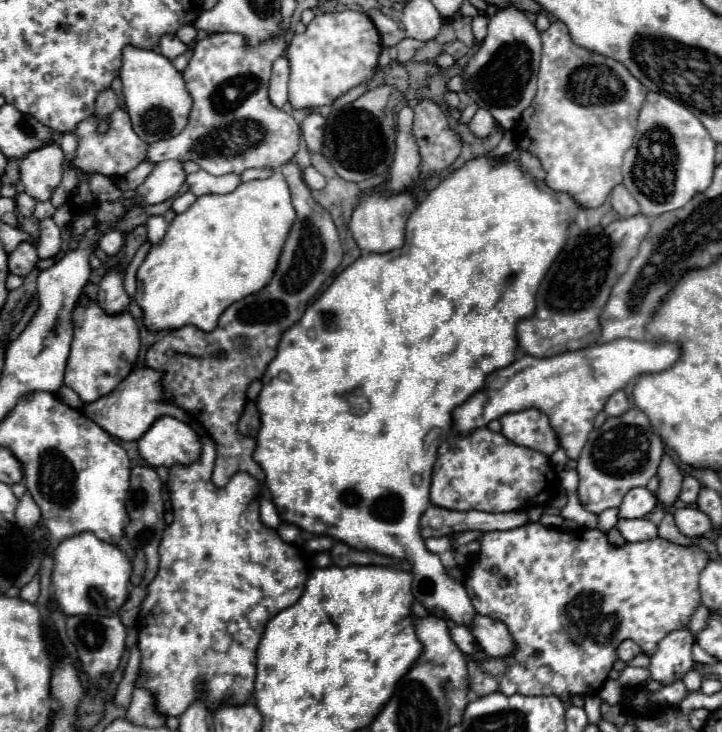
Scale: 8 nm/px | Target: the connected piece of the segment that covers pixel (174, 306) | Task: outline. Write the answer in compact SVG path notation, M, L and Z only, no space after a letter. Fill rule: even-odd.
M274 171L268 179L240 183L238 189L226 195L198 197L188 211L174 217L166 237L158 245L152 245L138 269L138 277L144 283L144 299L140 307L144 311L146 327L152 331L166 331L196 325L202 331L212 331L218 325L218 317L231 304L266 287L266 281L274 275L278 253L282 253L282 245L286 243L286 233L290 233L294 217L296 211L290 201L290 189L280 171Z

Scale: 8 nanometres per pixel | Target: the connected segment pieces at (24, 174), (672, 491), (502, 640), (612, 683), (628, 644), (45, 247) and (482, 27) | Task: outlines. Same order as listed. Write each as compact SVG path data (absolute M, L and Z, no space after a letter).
M58 141L44 145L42 149L30 151L20 159L20 181L26 187L26 193L36 201L50 199L52 191L62 179L64 151Z
M664 455L662 463L658 467L658 477L660 477L660 487L658 487L658 505L670 507L676 503L680 489L682 489L682 475L678 465Z
M476 615L468 629L476 637L482 651L490 657L504 657L504 655L510 655L514 649L508 627L502 621L494 621L490 617Z
M608 679L608 681L602 685L602 689L598 691L600 699L602 699L604 703L608 703L608 705L618 705L618 703L622 701L622 693L624 693L624 689L622 689L622 685L620 685L616 679Z
M622 641L620 645L618 645L618 649L616 649L616 653L618 653L618 659L622 659L624 663L628 663L632 657L636 657L638 653L640 653L642 649L634 643L634 641Z
M46 217L40 221L40 239L38 239L38 255L40 257L54 257L60 251L60 229L52 221L52 217Z
M486 15L474 17L474 21L472 21L472 31L474 31L474 37L476 37L478 43L486 37L486 25L488 25L488 17L486 17Z

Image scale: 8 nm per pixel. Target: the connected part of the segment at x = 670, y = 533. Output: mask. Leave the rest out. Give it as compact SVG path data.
M668 511L668 513L664 515L664 519L662 519L662 523L660 523L660 527L658 527L658 535L660 535L662 539L672 541L672 543L678 543L678 545L692 545L692 543L698 541L698 539L690 539L690 537L686 537L686 535L682 535L682 533L678 531L678 527L674 525L674 517L672 517L670 511Z

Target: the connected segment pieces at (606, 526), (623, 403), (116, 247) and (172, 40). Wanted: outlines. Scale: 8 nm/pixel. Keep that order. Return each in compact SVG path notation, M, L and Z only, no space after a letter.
M616 507L606 509L606 511L602 511L602 513L598 515L598 529L600 529L602 533L608 533L610 529L614 529L616 523L618 523L618 509L616 509Z
M616 391L616 393L608 399L608 403L606 403L606 407L604 407L604 413L606 413L608 417L620 417L620 415L626 413L626 409L630 409L630 407L632 407L632 403L628 401L626 393L624 393L624 391Z
M108 231L106 235L100 237L98 241L98 247L106 253L106 255L118 255L120 249L124 245L124 233L122 231Z
M164 35L160 39L160 43L158 43L158 49L160 49L160 53L164 57L174 59L174 57L178 57L178 55L182 55L186 51L186 45L176 35Z

